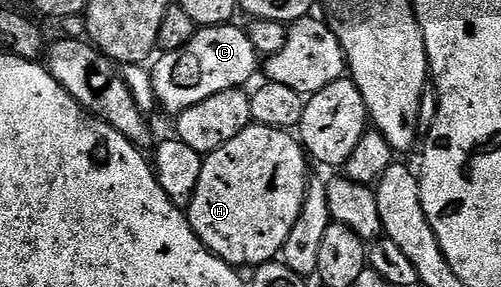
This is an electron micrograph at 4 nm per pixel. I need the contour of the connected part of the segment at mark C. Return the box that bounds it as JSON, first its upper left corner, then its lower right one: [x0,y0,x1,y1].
[151,24,259,116]

